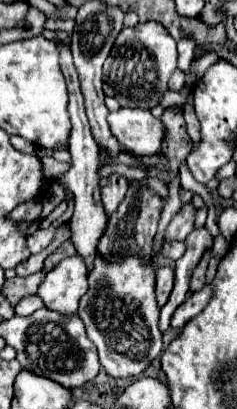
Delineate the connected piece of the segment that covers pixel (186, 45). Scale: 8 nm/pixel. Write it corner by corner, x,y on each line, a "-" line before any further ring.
190,37
182,38
177,43
178,63
177,68
186,73
185,87
191,88
195,81
190,77
190,64
193,60
196,43

